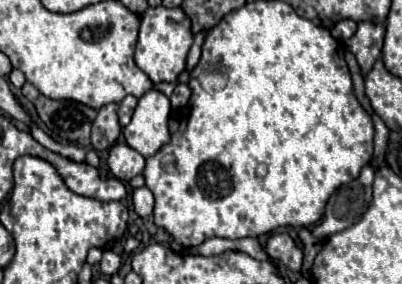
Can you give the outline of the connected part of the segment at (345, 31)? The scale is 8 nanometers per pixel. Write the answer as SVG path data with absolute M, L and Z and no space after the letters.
M343 19L343 21L339 21L339 23L334 25L330 33L335 39L345 41L351 38L351 35L355 33L355 29L357 29L357 23L355 23L355 21Z

